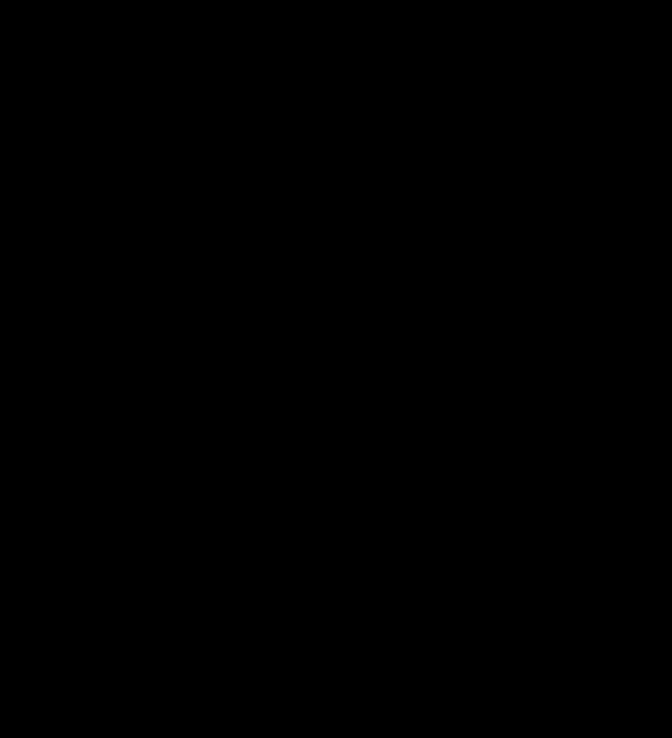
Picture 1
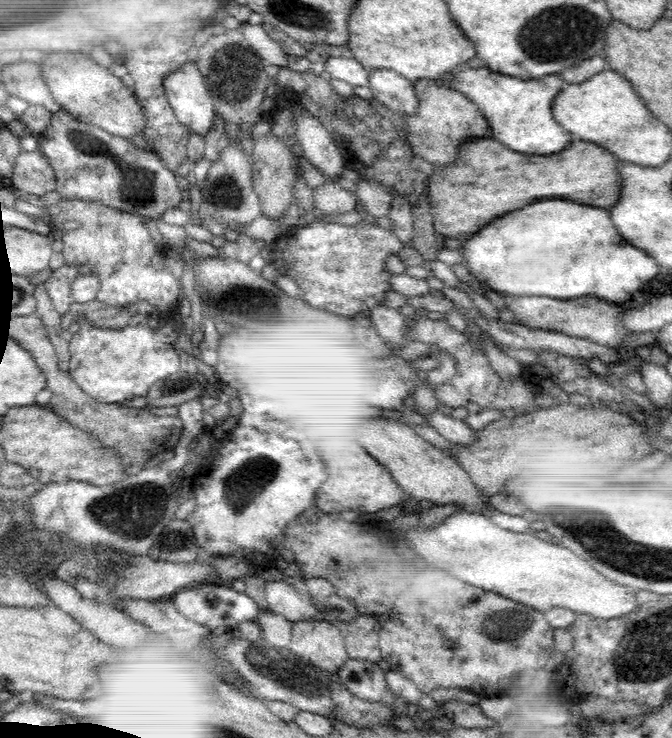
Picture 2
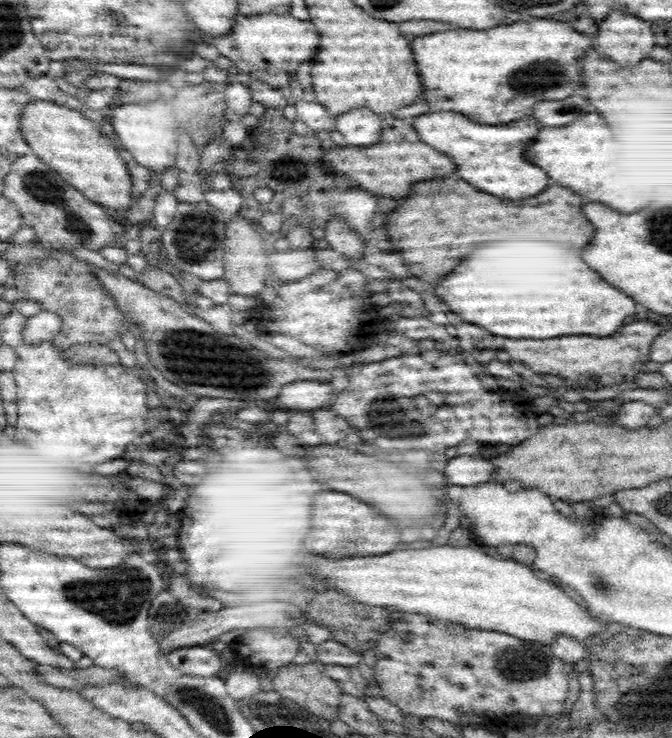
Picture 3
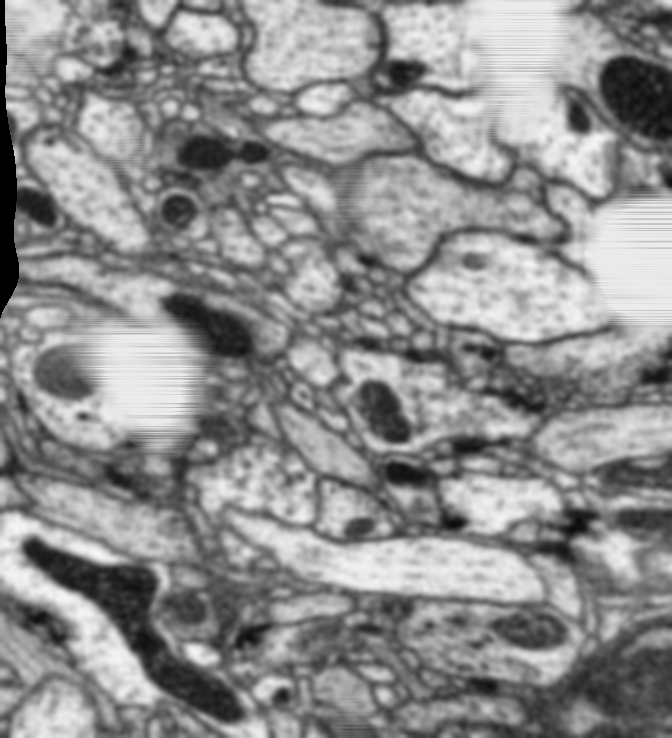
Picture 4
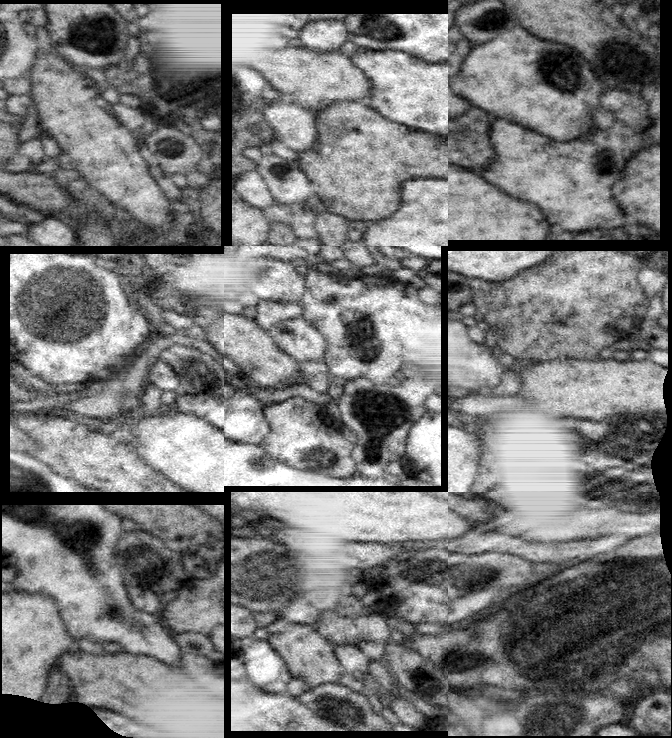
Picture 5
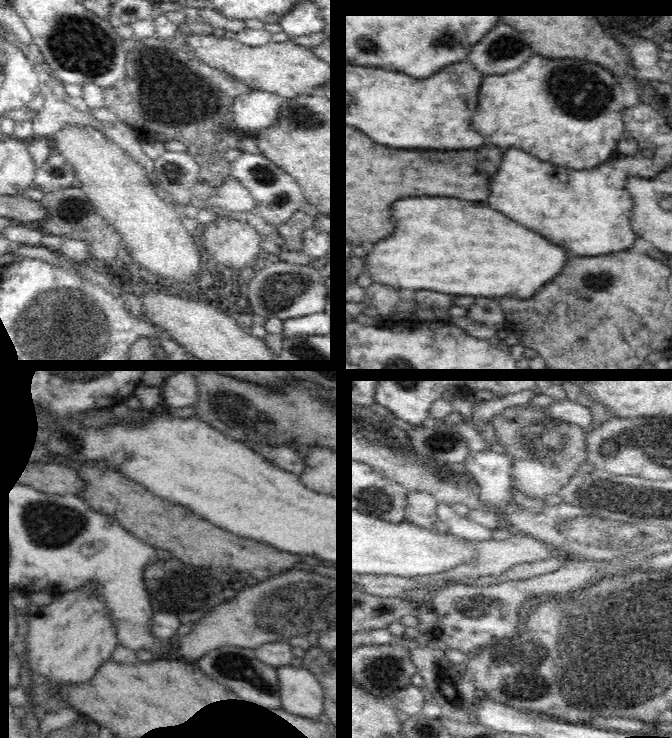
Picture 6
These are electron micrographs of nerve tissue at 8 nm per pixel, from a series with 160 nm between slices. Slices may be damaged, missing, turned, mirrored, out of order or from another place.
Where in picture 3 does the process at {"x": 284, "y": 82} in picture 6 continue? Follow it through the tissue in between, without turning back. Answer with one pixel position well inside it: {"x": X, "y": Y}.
{"x": 390, "y": 167}

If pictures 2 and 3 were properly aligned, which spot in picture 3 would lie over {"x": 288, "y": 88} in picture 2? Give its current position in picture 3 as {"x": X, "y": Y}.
{"x": 262, "y": 152}

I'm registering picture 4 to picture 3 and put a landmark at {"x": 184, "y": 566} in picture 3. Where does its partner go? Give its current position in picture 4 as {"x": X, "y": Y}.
{"x": 203, "y": 557}

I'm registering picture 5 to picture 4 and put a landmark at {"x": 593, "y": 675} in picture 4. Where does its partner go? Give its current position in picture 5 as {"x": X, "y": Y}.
{"x": 526, "y": 623}

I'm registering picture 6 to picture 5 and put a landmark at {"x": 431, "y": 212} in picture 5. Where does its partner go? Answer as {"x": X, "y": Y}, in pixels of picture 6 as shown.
{"x": 440, "y": 232}

